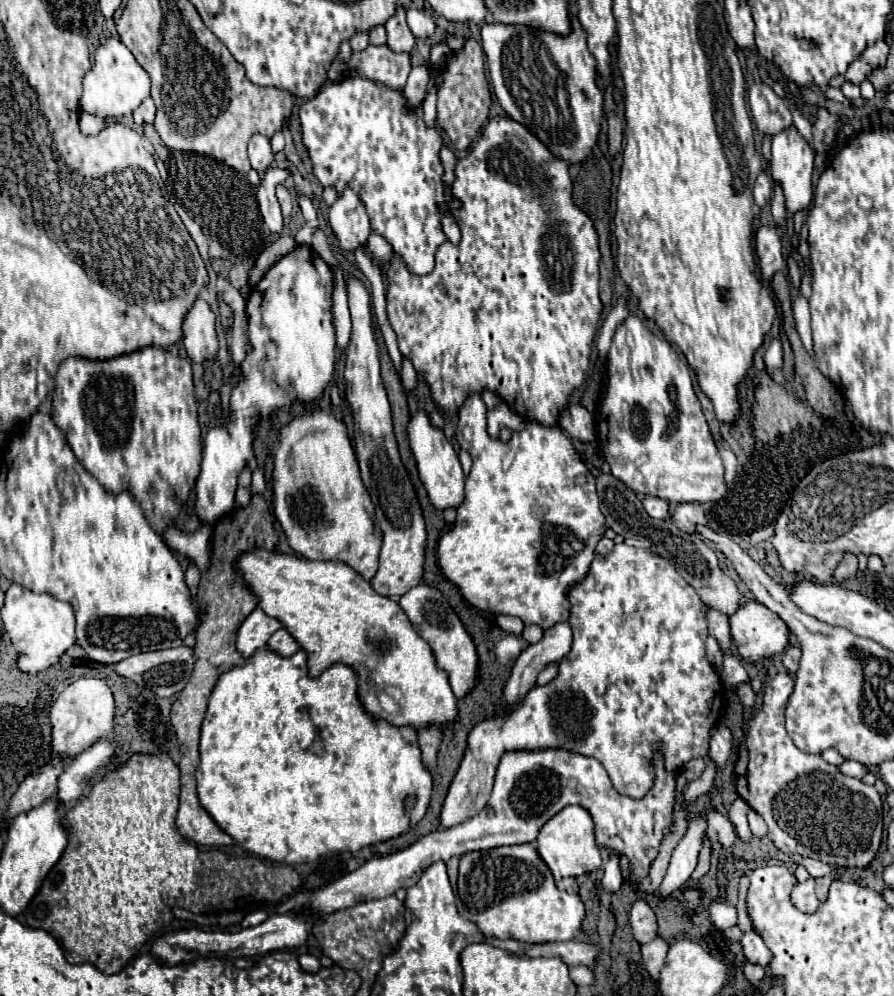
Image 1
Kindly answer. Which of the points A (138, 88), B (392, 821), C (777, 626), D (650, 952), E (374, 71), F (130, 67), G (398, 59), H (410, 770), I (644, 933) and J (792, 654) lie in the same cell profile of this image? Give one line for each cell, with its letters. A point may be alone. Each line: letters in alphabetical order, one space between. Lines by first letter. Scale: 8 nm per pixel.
A F
B H
C
D
E G
I
J

